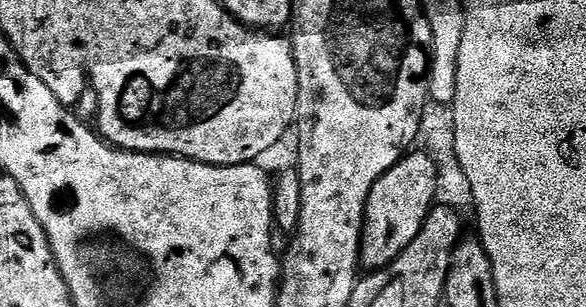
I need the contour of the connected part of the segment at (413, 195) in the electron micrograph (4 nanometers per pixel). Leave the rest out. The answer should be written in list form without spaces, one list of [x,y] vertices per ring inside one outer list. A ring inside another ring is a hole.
[[[414,150],[407,153],[371,187],[360,236],[360,264],[363,269],[377,271],[389,266],[417,237],[422,222],[434,206],[436,176],[437,169],[432,159]]]

